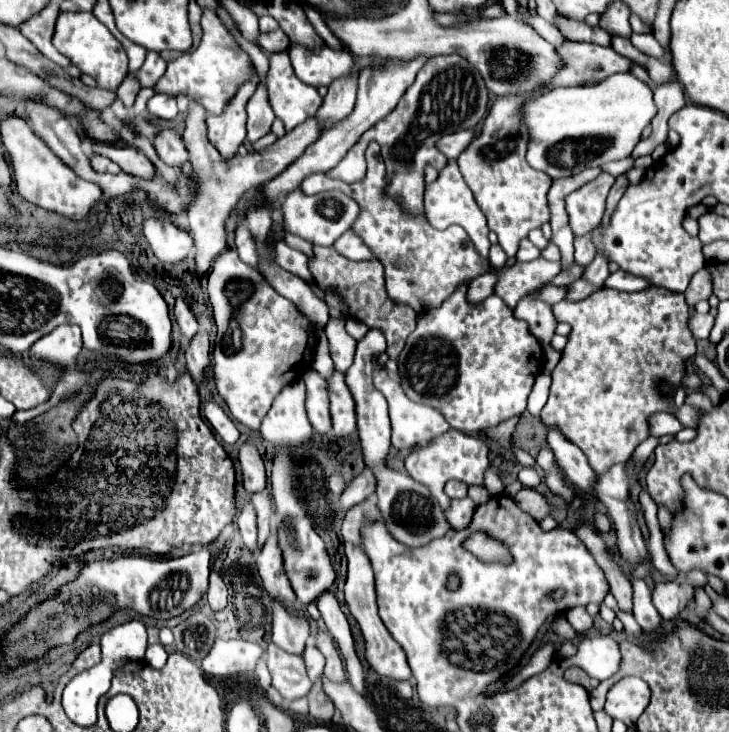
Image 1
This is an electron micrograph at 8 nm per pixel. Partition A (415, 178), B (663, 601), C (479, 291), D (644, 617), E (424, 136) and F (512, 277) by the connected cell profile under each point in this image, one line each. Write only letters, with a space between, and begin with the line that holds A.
A E
B
C
D
F

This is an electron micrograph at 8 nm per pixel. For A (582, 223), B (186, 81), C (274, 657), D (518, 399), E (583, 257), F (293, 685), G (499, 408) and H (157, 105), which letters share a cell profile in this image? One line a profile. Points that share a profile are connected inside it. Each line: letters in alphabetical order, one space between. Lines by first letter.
A
B
C F
D G
E
H

